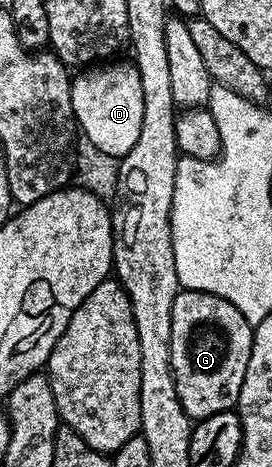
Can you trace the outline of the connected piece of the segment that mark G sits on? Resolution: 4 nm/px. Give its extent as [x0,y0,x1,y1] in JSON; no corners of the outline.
[170,290,254,421]

